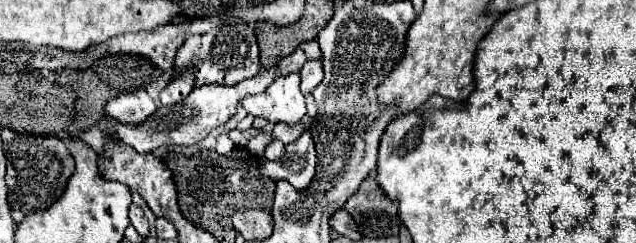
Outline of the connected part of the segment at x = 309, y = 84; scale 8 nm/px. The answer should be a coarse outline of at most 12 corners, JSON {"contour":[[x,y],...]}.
{"contour":[[308,61],[302,67],[304,95],[312,93],[324,77],[320,61]]}

